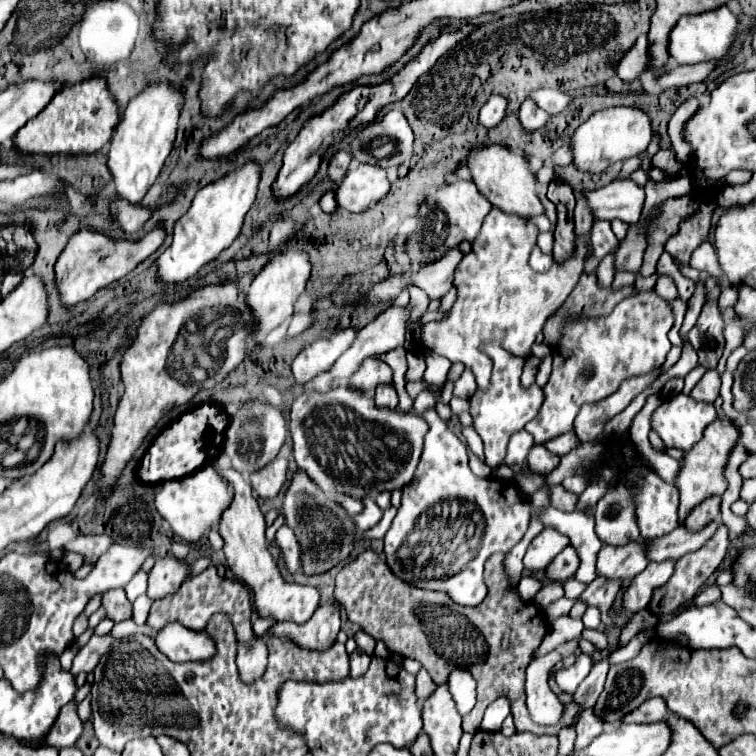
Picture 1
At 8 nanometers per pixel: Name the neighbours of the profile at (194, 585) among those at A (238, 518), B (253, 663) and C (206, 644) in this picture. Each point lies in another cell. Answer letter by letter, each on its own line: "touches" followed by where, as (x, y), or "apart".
A: touches (247, 586)
B: touches (246, 640)
C: touches (180, 623)

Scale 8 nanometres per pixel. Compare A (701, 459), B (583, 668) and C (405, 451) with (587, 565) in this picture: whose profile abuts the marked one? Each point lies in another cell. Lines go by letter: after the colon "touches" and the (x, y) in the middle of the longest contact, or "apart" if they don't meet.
A: apart
B: apart
C: touches (416, 467)

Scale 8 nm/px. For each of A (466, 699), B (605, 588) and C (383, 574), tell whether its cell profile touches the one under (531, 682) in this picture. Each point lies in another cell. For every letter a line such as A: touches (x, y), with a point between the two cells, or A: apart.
A: apart
B: apart
C: touches (526, 703)

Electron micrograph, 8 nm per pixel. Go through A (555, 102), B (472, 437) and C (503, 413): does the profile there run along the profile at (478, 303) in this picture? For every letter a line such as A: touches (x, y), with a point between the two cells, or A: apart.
A: apart
B: apart
C: touches (491, 359)

